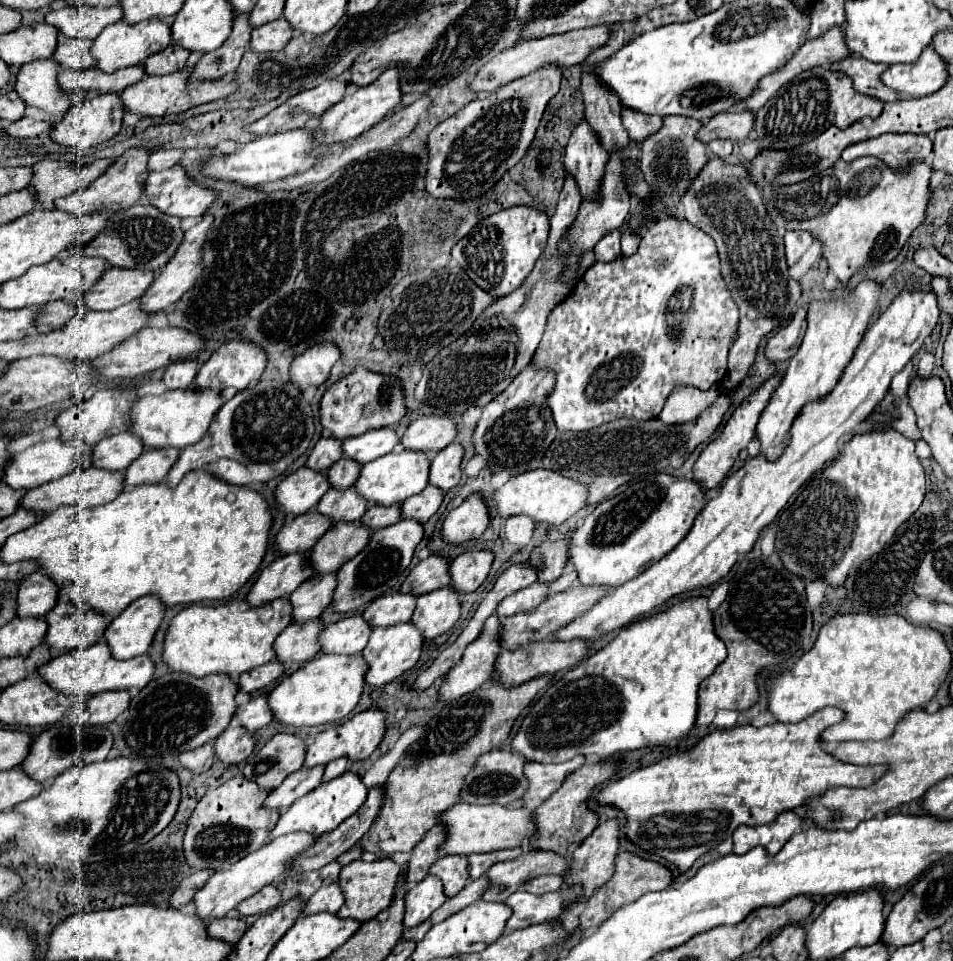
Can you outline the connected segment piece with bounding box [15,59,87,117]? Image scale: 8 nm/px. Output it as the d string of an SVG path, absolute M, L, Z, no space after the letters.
M39 59L25 63L17 75L15 91L23 97L27 105L63 117L71 105L85 99L87 91L65 93L57 83L59 71L61 67L53 59Z

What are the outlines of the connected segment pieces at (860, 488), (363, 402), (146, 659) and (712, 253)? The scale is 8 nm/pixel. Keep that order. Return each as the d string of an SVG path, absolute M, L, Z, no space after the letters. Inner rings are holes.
M875 427L867 433L853 435L843 445L839 457L819 475L815 475L797 495L797 499L785 511L781 511L777 519L777 553L783 565L807 583L813 579L823 579L833 587L843 585L853 567L859 567L887 545L897 527L919 509L923 497L925 471L915 455L913 441L905 439L891 427Z
M355 367L349 375L333 383L321 399L321 425L325 429L325 435L331 435L335 439L357 437L371 429L391 427L393 423L401 421L405 413L407 407L401 381L393 375L375 373L367 367Z
M99 641L83 651L73 649L69 653L61 653L55 659L51 659L47 665L43 665L39 671L39 675L45 681L49 681L49 685L53 685L59 693L87 695L87 697L113 689L143 689L153 679L153 673L155 673L155 663L147 653L135 659L119 661L111 655L109 645L105 641Z
M669 217L669 219L661 219L661 221L653 223L647 229L647 233L641 241L641 247L635 255L631 255L631 257L621 255L615 261L609 261L609 263L597 261L595 265L591 265L585 271L585 275L581 277L581 281L577 283L577 287L573 289L573 293L569 293L569 297L561 305L557 305L557 309L553 309L553 313L549 315L549 325L543 333L543 339L539 343L533 359L539 367L545 367L545 369L551 369L557 373L557 385L555 385L553 393L547 397L557 429L559 431L589 431L603 423L619 419L619 417L657 419L667 397L673 393L675 387L697 387L701 391L711 389L713 385L721 383L723 377L727 375L727 355L729 355L729 345L737 337L737 325L739 325L739 309L723 281L717 247L713 245L713 239L707 233L703 233L699 227L691 225L687 219L677 221L675 217Z

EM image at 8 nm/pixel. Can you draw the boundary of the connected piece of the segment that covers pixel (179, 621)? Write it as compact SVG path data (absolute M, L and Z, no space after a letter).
M281 597L259 607L247 601L229 601L215 607L189 605L169 625L163 659L173 671L183 671L195 677L227 673L237 679L241 673L275 659L273 641L287 625L291 625L291 611L289 597Z

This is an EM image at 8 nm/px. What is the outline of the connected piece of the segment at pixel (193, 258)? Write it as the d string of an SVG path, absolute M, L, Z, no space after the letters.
M205 215L201 223L197 223L193 229L189 229L179 245L179 249L175 251L175 255L169 259L169 263L157 273L157 277L153 279L153 283L149 285L149 289L143 293L141 297L141 311L145 313L157 313L157 311L165 311L169 305L173 305L185 291L189 291L189 285L193 285L193 281L197 281L197 273L201 273L201 245L205 241L205 233L211 225L213 217Z

